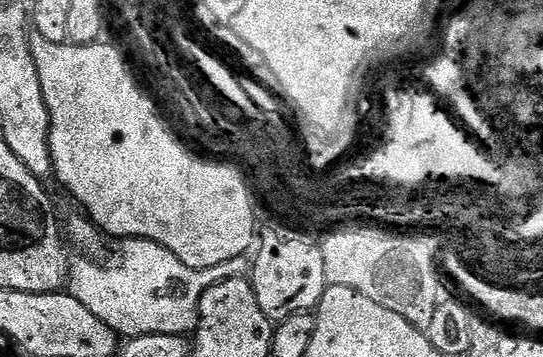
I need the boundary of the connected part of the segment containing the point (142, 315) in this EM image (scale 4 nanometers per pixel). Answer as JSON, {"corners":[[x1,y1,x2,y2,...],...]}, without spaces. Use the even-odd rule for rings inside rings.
{"corners":[[130,238,125,241,126,244,122,248,122,257,119,258,119,260,114,260,111,262,111,264,98,264,102,262,95,262,93,259,90,258,78,258,82,260,74,260,71,270,70,270,70,275,68,277,68,291,70,295,75,296,80,302,84,302,84,306,88,306,88,310,92,310,92,314,96,314,96,318,100,318,100,322,104,322,108,327,111,328,113,332,118,333,119,337,122,338,133,338,136,336,147,336,148,334,176,334,177,336,186,336,187,334,193,333,195,329,197,329,198,326,198,307,200,306,200,298,204,295,204,293,210,289,212,286,216,286,216,282,224,282,228,278,240,278,241,276,246,276,247,273,251,271,252,264,249,259,247,259,246,256,237,256,236,258,232,258,228,262,224,262,220,266,212,266,211,268,193,268,192,266,184,266,184,262,180,262,180,258,176,258,176,254,172,254,167,248,164,246,160,246,156,242,152,242,151,240,139,240,137,238]]}

